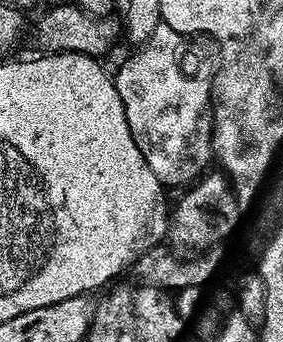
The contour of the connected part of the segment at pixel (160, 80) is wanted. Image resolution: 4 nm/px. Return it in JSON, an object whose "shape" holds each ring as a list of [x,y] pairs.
{"shape":[[[160,23],[146,41],[133,49],[135,52],[119,66],[118,72],[113,73],[120,102],[124,102],[128,130],[132,130],[132,138],[136,146],[140,146],[140,154],[144,154],[144,162],[148,162],[152,174],[156,174],[156,178],[164,186],[189,185],[197,181],[211,167],[209,164],[212,164],[212,76],[209,71],[206,73],[201,58],[190,49],[190,44],[185,39],[187,37],[183,33],[172,30],[172,26]]]}

